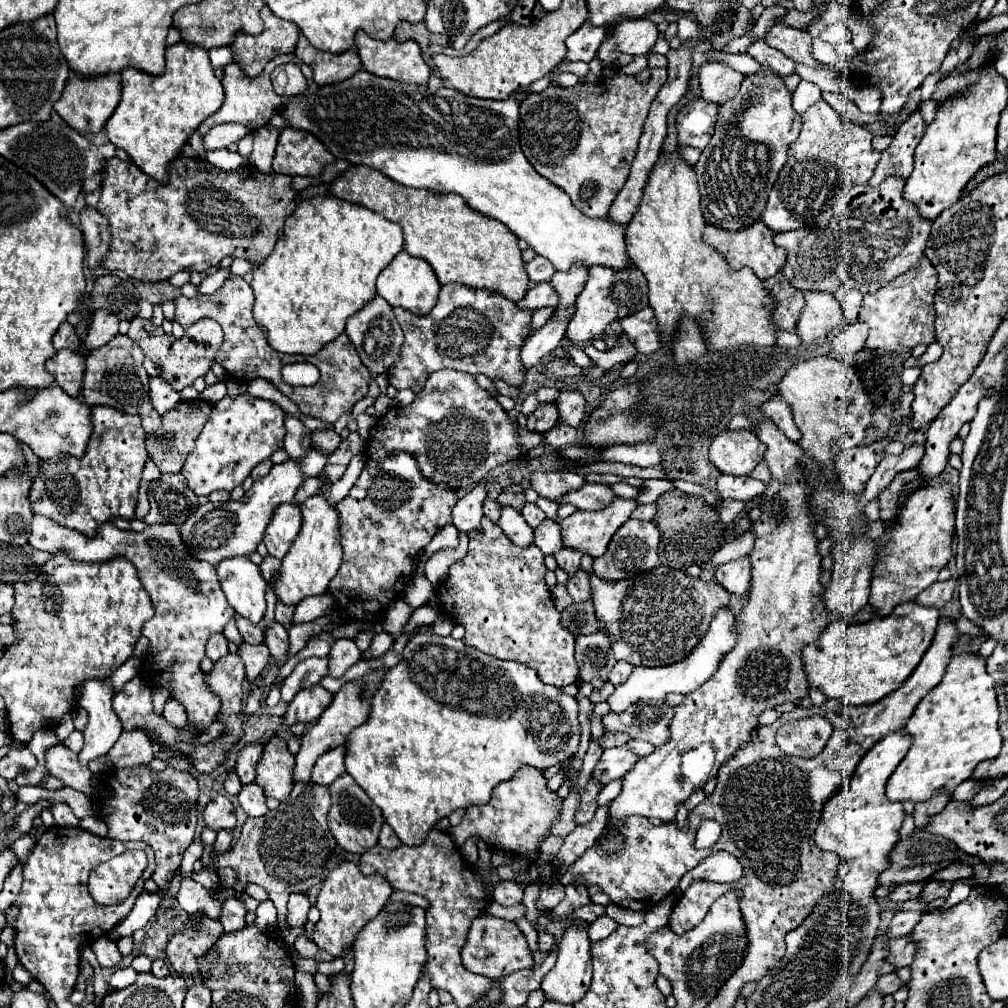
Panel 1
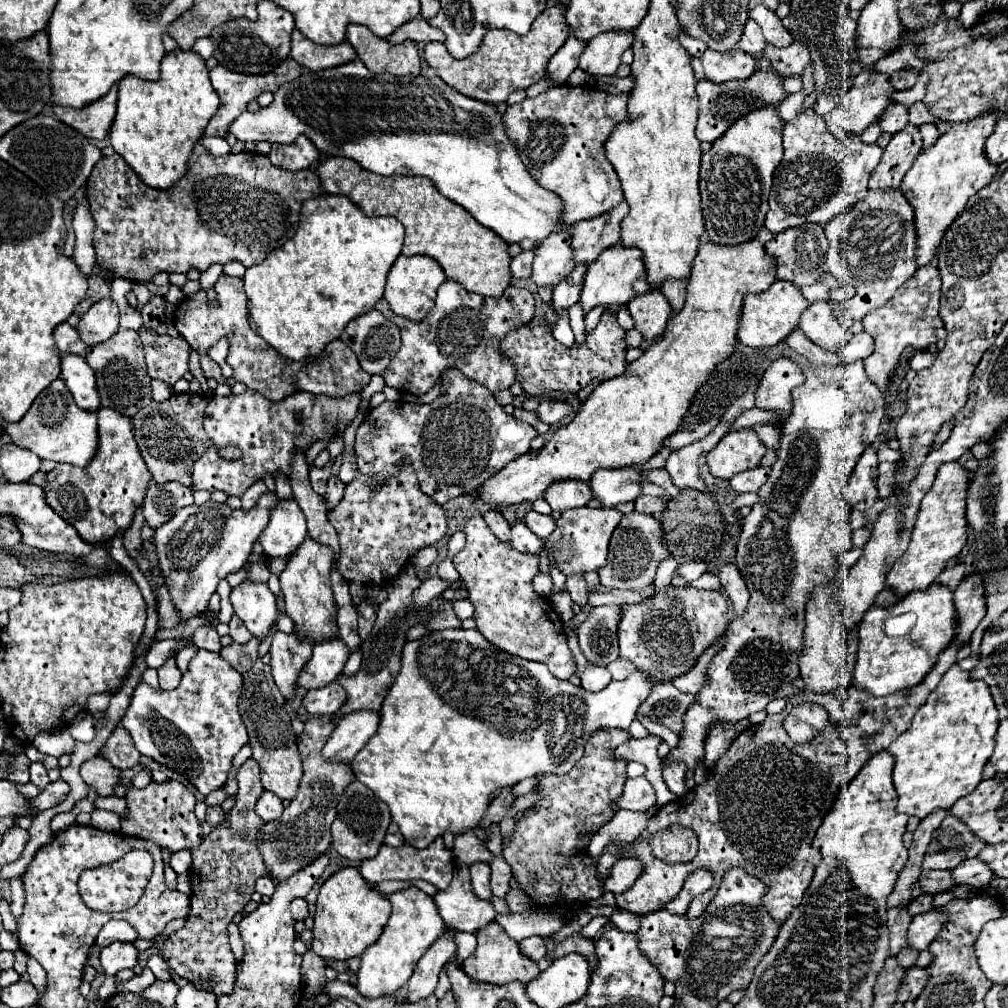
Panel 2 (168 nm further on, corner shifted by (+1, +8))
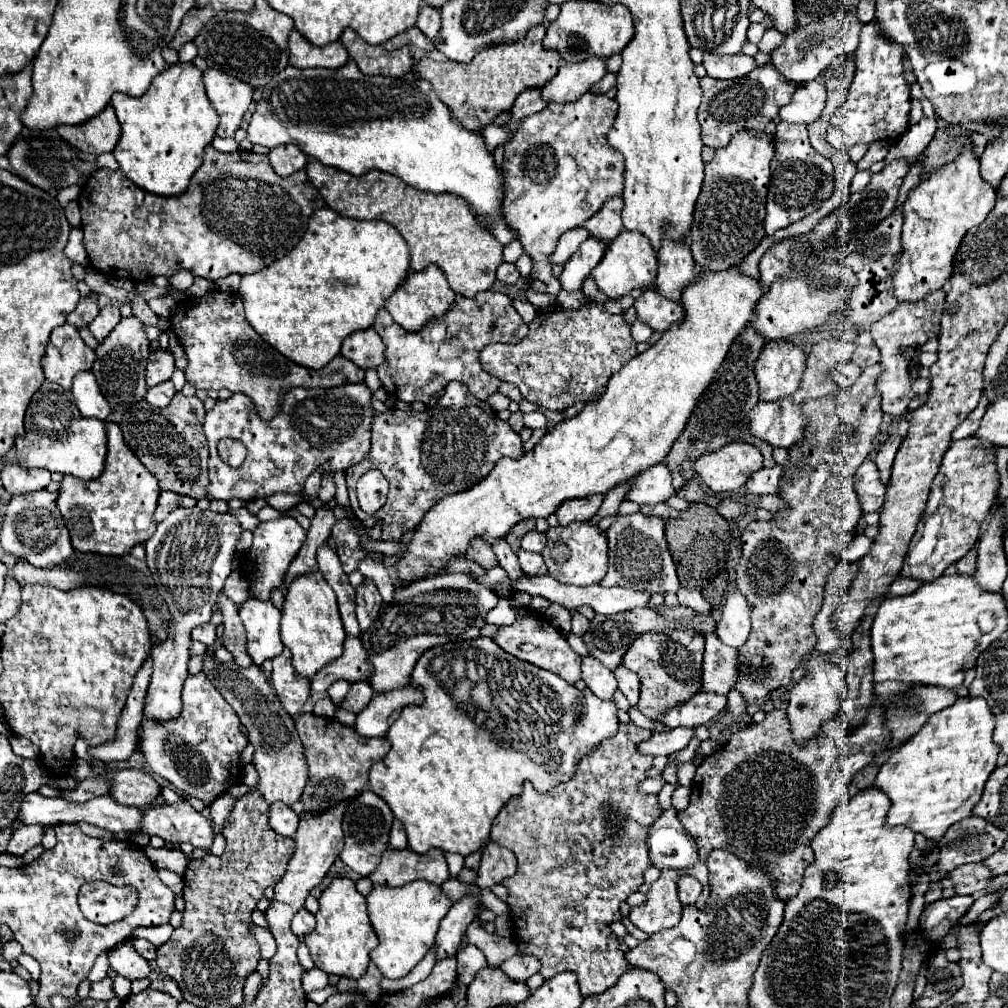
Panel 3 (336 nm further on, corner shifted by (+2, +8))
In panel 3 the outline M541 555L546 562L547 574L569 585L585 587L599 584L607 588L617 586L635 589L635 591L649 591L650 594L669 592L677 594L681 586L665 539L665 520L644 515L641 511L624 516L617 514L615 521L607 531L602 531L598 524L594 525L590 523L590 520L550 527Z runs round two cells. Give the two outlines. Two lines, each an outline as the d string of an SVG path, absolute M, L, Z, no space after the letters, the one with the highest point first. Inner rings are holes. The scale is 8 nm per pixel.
M641 511L624 516L617 514L607 530L607 538L608 567L599 585L649 591L650 594L677 594L681 585L665 539L665 520L644 515Z
M574 521L566 525L550 527L546 545L541 555L546 562L547 574L561 583L585 587L599 584L608 567L607 531L589 521Z

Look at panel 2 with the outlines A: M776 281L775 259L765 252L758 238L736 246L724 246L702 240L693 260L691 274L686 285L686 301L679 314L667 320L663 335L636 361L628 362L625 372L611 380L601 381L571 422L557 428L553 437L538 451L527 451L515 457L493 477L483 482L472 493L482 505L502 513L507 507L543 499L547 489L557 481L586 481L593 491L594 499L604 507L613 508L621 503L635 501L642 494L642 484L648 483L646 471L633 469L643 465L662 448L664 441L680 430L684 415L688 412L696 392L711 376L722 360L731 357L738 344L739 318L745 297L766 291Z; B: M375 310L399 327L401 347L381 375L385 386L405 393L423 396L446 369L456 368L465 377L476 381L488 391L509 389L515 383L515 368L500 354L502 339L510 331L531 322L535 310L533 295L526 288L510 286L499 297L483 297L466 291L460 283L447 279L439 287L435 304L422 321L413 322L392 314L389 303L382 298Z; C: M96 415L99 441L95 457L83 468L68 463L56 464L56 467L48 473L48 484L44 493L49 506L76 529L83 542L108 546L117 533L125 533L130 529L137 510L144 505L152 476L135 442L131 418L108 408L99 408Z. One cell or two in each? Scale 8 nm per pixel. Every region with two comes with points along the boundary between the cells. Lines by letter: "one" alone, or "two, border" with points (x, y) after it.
A: two, border (632, 466), (599, 468), (590, 477), (588, 482)
B: one
C: one

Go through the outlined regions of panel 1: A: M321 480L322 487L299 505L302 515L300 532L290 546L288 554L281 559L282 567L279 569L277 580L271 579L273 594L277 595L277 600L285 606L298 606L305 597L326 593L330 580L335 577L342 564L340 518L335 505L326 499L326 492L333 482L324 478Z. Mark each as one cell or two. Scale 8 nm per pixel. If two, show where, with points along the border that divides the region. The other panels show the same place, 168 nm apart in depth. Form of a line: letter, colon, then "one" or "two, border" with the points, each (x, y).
A: one

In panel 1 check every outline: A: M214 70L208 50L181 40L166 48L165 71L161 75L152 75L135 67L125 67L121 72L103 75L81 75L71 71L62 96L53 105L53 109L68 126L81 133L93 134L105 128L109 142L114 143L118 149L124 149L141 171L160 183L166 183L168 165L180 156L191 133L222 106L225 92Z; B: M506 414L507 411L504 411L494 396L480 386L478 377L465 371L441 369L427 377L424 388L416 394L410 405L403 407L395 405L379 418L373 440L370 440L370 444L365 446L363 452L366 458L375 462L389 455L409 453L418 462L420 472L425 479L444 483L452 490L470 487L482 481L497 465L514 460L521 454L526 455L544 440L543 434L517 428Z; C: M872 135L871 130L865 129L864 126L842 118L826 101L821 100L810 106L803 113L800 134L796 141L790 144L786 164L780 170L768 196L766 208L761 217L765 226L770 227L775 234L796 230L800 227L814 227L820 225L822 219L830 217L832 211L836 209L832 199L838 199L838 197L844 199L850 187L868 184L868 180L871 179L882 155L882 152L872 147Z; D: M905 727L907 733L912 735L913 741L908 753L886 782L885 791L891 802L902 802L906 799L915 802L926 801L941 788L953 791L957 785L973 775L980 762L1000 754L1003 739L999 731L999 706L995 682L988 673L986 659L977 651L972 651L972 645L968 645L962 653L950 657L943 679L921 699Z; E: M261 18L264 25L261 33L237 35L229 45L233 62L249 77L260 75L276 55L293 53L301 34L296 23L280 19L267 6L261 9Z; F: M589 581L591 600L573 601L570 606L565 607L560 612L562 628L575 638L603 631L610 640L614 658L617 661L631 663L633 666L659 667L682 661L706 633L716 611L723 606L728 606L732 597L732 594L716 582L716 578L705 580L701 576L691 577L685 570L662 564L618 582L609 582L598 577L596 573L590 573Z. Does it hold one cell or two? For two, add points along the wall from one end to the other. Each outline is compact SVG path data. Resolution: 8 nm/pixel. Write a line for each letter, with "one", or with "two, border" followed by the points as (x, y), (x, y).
A: two, border (121, 72), (120, 98), (111, 115), (105, 121), (105, 127)
B: one
C: one
D: one
E: one
F: two, border (591, 600), (594, 615), (599, 630)

